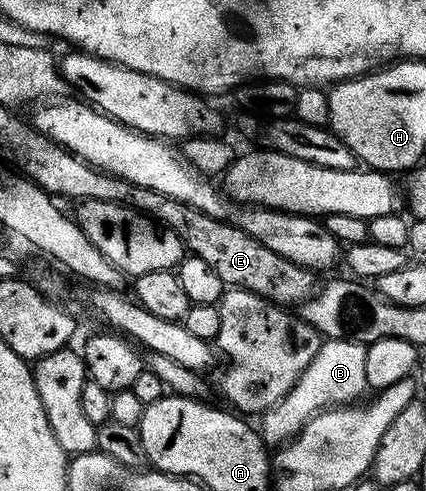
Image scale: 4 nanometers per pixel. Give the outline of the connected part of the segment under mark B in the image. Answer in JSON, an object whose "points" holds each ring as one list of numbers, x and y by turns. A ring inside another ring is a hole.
{"points":[[350,338,324,341,323,347,313,356,309,368,301,372,297,384,293,384,290,392,276,406,269,408,261,415,261,437,264,443,286,443,299,433,299,429,307,423,314,414,323,410,342,408,354,403,362,390,368,389,365,380,365,356,367,346,361,342,353,342]]}

